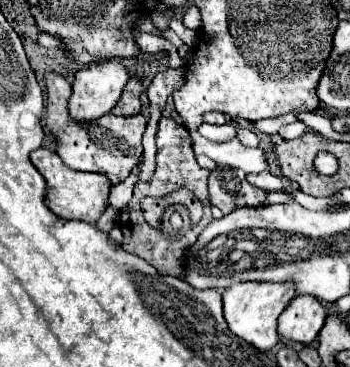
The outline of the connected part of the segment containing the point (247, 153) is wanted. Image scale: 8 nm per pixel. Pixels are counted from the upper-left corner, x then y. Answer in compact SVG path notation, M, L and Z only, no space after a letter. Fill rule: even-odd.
M191 131L191 147L195 155L207 155L219 165L239 167L245 173L261 173L267 169L267 153L263 149L249 149L239 143L239 139L231 139L225 143L215 143L199 135L199 131Z

